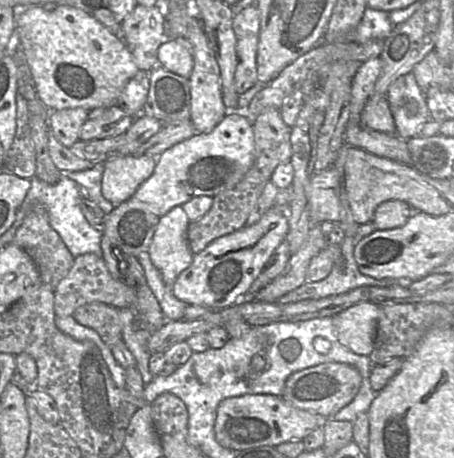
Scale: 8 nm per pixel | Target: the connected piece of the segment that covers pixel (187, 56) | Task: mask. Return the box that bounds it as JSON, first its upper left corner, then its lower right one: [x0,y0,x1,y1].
[158,38,194,78]

